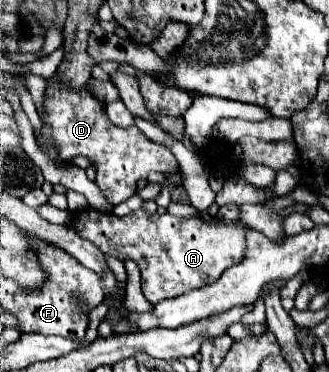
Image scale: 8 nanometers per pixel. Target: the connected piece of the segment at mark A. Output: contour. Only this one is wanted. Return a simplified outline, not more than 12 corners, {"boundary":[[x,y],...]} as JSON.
{"boundary":[[85,208],[69,226],[133,260],[157,304],[245,254],[241,222]]}

